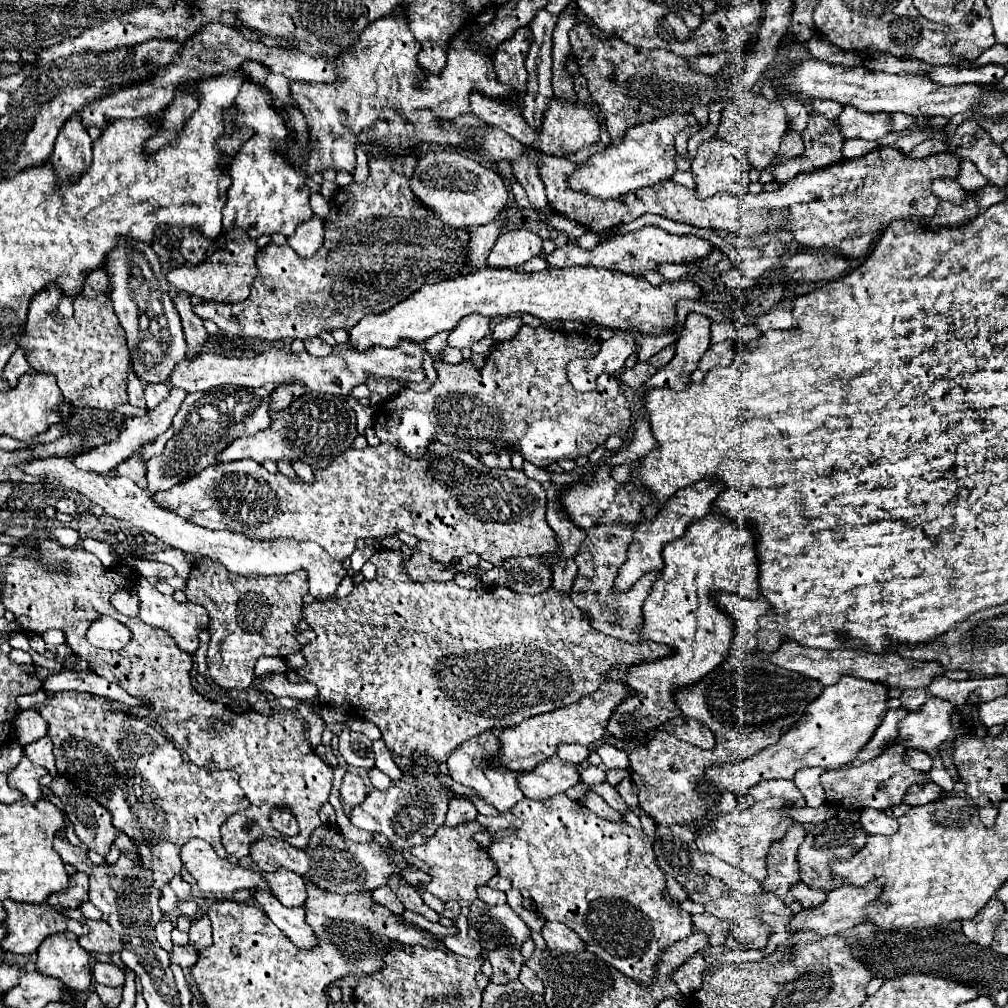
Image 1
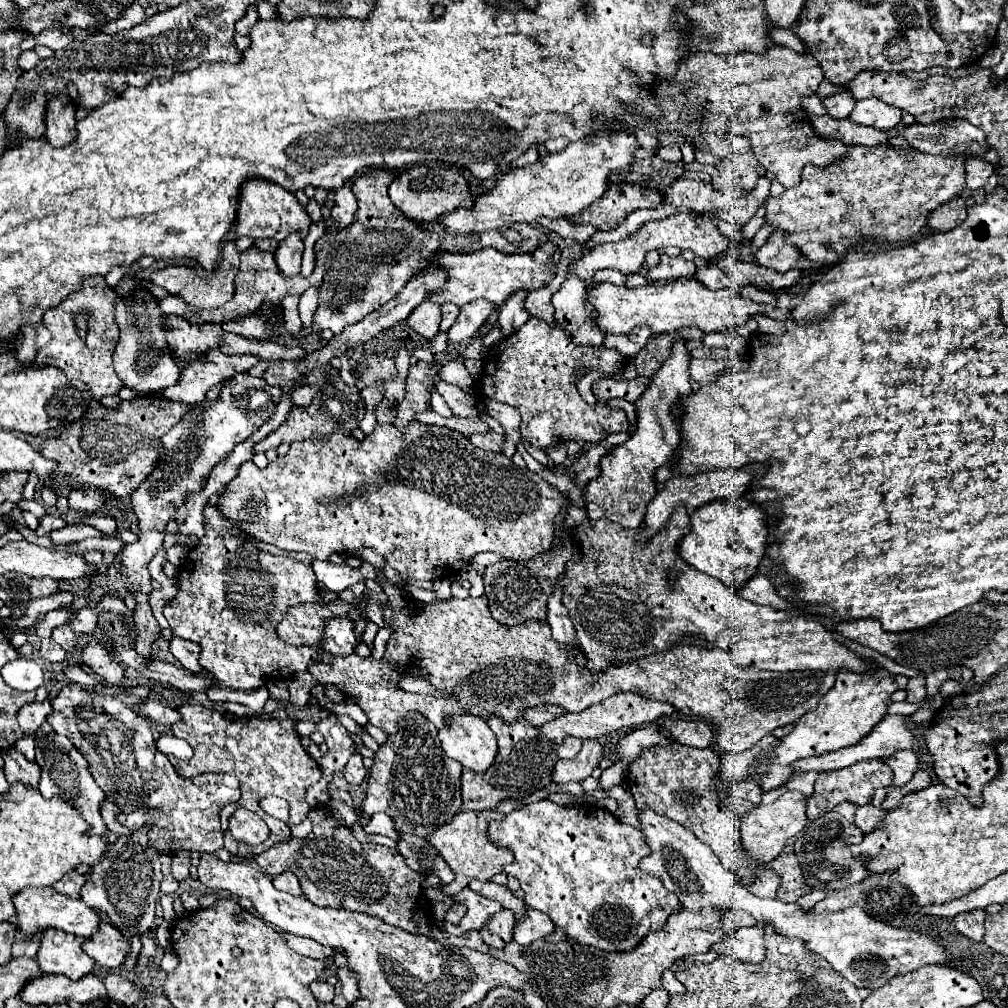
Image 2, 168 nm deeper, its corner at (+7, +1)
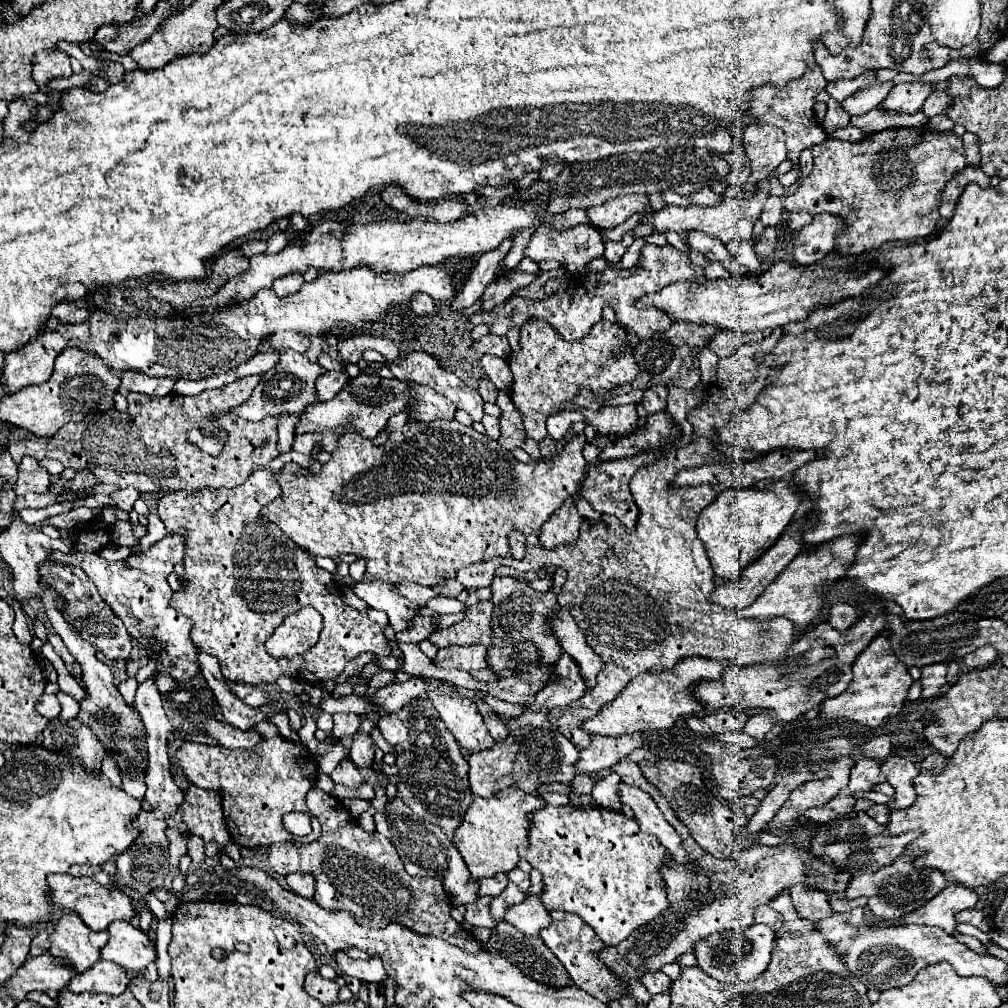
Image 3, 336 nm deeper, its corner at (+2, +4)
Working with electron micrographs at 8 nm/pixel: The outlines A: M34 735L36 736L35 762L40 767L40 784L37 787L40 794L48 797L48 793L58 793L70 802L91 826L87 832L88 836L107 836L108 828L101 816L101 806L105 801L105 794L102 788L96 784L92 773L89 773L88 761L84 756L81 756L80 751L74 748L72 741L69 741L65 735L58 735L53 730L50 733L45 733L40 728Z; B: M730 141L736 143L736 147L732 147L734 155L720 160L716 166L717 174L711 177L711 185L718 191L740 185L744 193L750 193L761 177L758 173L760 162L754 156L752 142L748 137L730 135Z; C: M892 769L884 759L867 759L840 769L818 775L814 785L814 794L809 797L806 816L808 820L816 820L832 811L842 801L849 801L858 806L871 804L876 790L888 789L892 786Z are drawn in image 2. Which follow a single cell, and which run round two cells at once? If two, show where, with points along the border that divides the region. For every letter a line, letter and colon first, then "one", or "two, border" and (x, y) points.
A: one
B: one
C: one

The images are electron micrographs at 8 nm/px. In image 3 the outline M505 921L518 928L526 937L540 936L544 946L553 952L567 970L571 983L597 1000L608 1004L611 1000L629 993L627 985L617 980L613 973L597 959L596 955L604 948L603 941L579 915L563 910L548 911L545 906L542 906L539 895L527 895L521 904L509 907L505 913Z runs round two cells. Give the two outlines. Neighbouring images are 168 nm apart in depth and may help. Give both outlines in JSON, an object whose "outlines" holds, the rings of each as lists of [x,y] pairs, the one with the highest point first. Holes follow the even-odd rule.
{"outlines":[[[[529,896],[521,904],[510,906],[505,913],[505,921],[509,922],[526,937],[540,936],[541,930],[548,928],[553,922],[550,911],[542,906],[540,896]]],[[[563,910],[550,911],[550,914],[553,917],[553,922],[548,928],[541,930],[540,938],[544,942],[544,946],[547,946],[563,964],[570,976],[571,983],[576,984],[587,994],[605,1004],[629,993],[627,985],[617,980],[613,973],[597,959],[596,955],[604,948],[603,941],[597,937],[596,932],[587,925],[587,922],[577,914]]]]}

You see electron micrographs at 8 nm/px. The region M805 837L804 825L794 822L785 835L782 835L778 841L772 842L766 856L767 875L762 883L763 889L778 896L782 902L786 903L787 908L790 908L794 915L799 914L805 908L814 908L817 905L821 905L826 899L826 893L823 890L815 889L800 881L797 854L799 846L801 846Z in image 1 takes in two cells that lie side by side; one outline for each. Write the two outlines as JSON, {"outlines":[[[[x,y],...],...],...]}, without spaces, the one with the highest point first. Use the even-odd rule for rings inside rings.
{"outlines":[[[[794,822],[785,835],[772,842],[766,856],[767,875],[762,883],[763,889],[778,896],[794,915],[804,910],[791,895],[790,886],[800,881],[797,854],[805,837],[804,825]]],[[[801,881],[791,885],[790,892],[800,902],[803,909],[821,905],[826,899],[826,893],[823,890],[815,889]]]]}

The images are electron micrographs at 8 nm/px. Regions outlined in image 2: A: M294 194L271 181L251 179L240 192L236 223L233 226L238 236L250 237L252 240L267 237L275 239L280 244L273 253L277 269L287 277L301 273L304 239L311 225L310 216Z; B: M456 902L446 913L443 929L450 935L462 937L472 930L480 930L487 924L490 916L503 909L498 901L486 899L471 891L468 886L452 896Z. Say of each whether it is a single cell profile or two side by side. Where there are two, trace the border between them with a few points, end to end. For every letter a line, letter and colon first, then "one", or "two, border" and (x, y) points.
A: two, border (303, 240), (296, 232), (292, 232), (280, 243)
B: two, border (456, 904), (464, 906), (466, 909), (465, 915), (456, 924), (444, 923)

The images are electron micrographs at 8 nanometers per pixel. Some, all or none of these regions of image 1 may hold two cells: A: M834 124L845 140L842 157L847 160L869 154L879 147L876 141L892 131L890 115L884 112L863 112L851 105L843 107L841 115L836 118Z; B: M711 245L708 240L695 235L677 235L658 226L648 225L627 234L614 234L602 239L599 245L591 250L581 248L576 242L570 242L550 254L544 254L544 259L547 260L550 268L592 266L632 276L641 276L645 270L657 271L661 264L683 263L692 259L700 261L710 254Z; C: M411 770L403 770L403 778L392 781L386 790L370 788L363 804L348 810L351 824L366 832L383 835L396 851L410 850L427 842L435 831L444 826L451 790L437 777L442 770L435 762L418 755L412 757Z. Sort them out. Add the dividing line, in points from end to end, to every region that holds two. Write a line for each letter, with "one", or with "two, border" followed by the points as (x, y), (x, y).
A: two, border (845, 141), (852, 138), (875, 141)
B: one
C: one

